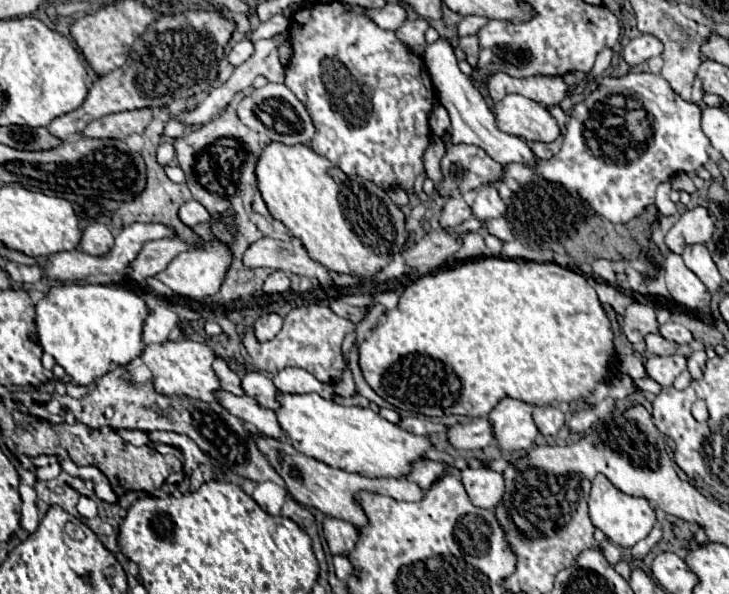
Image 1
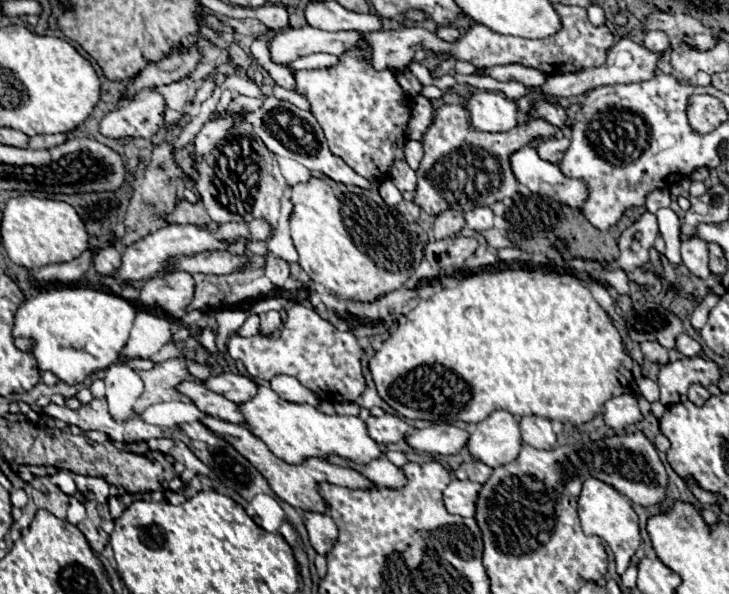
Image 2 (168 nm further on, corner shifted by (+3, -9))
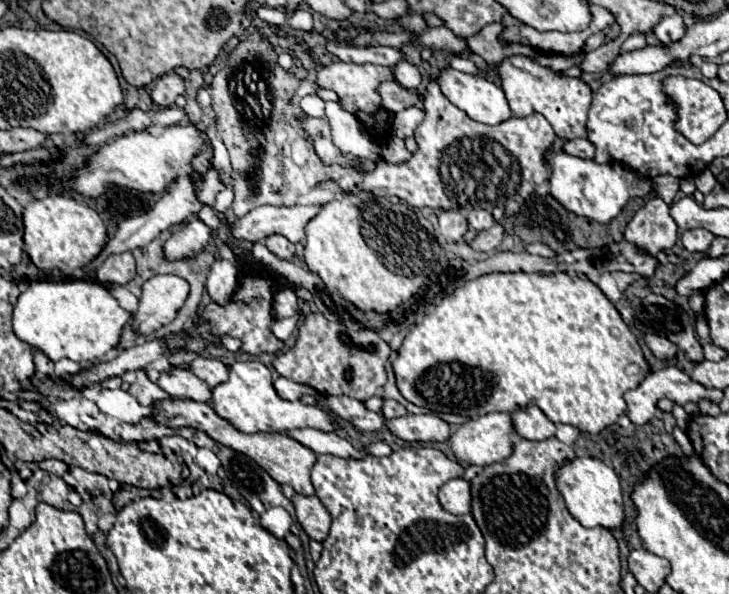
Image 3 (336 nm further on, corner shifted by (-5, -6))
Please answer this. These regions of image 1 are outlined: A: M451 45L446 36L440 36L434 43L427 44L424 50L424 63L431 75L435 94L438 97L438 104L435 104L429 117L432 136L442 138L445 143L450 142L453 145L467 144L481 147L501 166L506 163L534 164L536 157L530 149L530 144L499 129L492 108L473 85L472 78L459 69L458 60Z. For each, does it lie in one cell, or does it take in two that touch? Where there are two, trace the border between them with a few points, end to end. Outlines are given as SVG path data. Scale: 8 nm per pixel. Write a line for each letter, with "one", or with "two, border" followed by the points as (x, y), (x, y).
A: two, border (438, 104), (447, 111), (449, 118), (449, 128), (446, 134), (441, 137)

